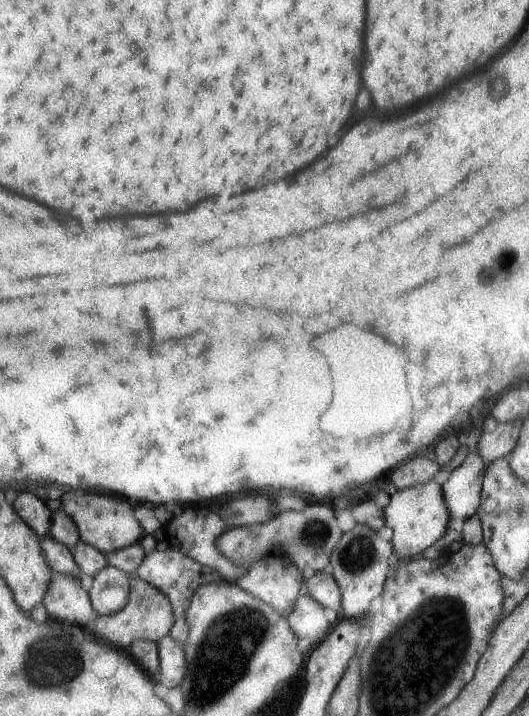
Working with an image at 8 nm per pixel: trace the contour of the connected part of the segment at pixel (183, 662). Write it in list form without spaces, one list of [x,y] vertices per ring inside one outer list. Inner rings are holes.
[[[171,634],[159,642],[159,654],[161,654],[161,670],[153,678],[155,682],[163,684],[165,688],[181,686],[187,676],[187,652],[185,646],[181,646]]]

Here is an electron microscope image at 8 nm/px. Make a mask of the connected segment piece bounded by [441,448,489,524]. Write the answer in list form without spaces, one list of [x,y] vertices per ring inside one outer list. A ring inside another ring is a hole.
[[[473,448],[473,454],[469,454],[465,464],[459,466],[453,476],[441,484],[447,508],[451,512],[451,522],[463,520],[465,524],[479,512],[483,504],[483,482],[487,466],[489,464],[481,458],[477,448]]]

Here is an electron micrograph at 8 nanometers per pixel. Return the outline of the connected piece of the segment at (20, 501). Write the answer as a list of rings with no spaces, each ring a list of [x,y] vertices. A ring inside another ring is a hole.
[[[17,494],[15,500],[15,510],[21,514],[21,518],[45,540],[51,538],[51,528],[53,528],[53,520],[55,514],[43,504],[43,500],[39,500],[33,494]]]

